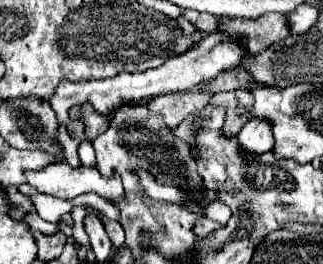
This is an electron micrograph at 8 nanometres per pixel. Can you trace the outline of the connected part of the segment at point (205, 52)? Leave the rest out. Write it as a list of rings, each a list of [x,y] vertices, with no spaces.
[[[207,34],[205,38],[201,38],[201,42],[197,42],[193,48],[189,48],[187,52],[165,60],[161,66],[157,68],[149,68],[145,72],[121,72],[113,78],[107,80],[87,80],[87,82],[61,82],[61,86],[57,86],[57,90],[53,92],[53,96],[47,100],[49,106],[57,112],[61,122],[69,122],[69,110],[73,106],[81,106],[85,102],[93,104],[93,108],[101,114],[113,110],[115,106],[123,104],[123,102],[131,102],[131,100],[145,100],[151,96],[159,96],[159,94],[169,94],[169,92],[185,92],[201,82],[213,80],[221,70],[227,70],[229,66],[237,66],[237,62],[241,62],[245,50],[243,50],[243,42],[239,40],[231,40],[225,38],[223,34]]]

